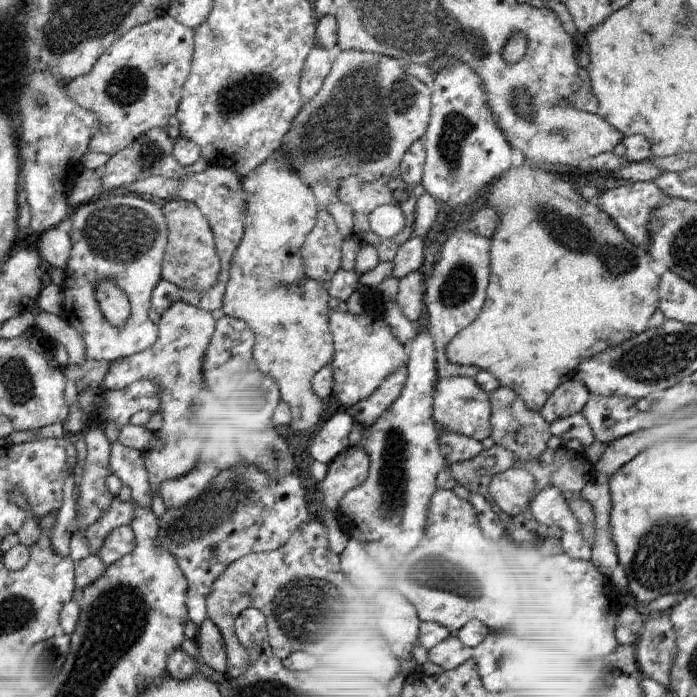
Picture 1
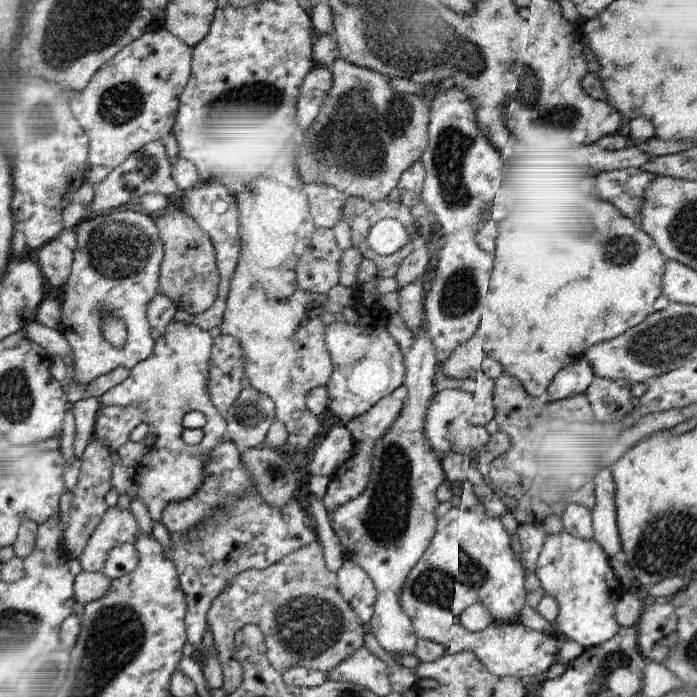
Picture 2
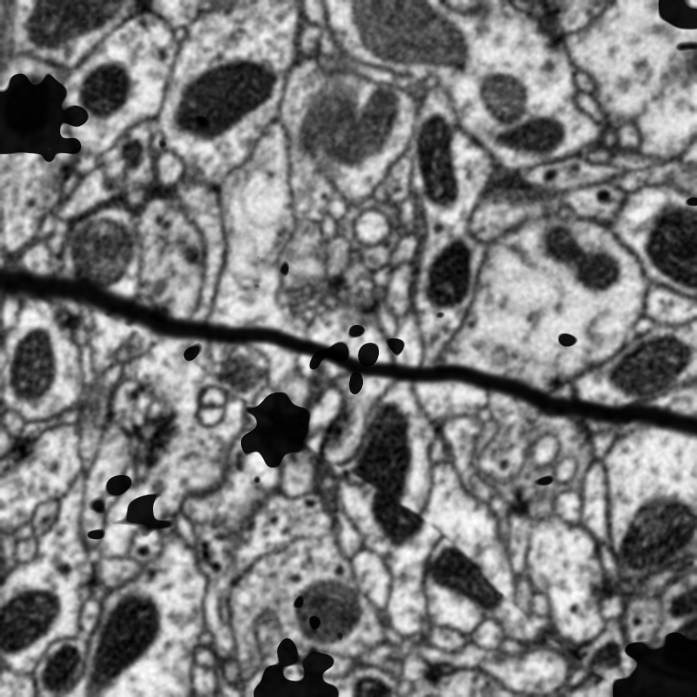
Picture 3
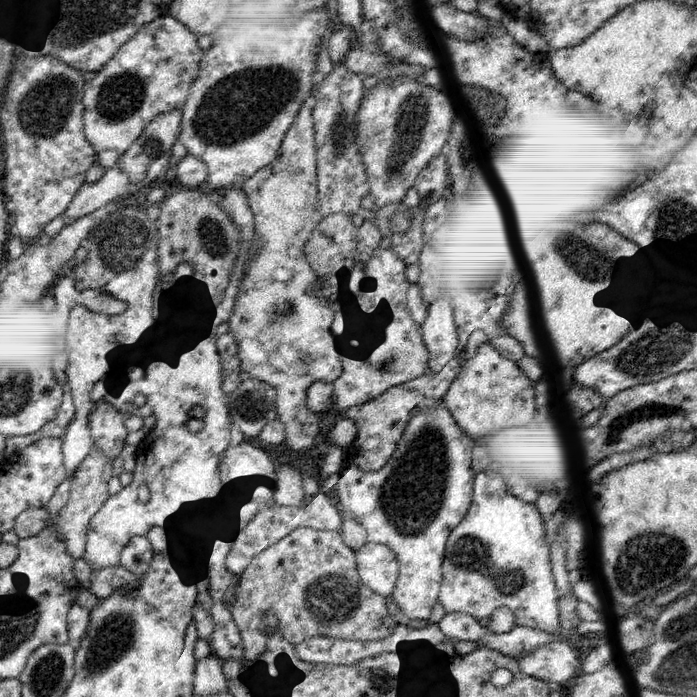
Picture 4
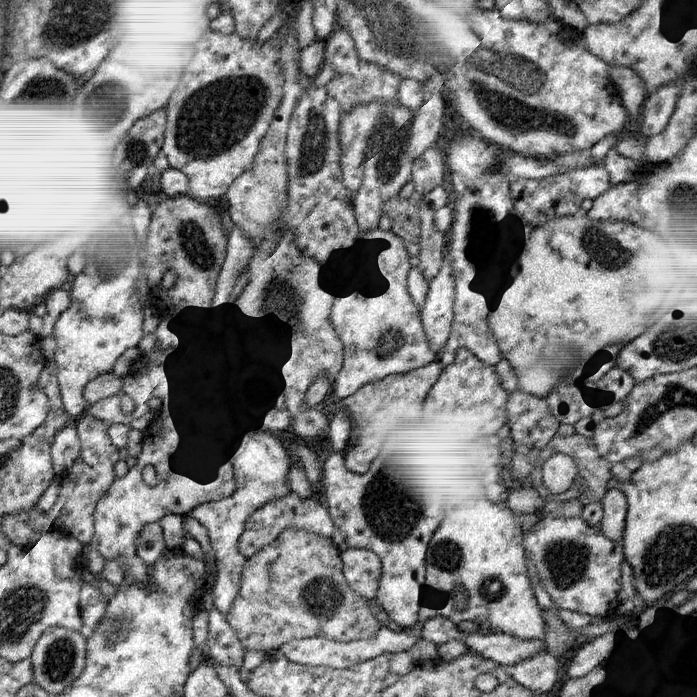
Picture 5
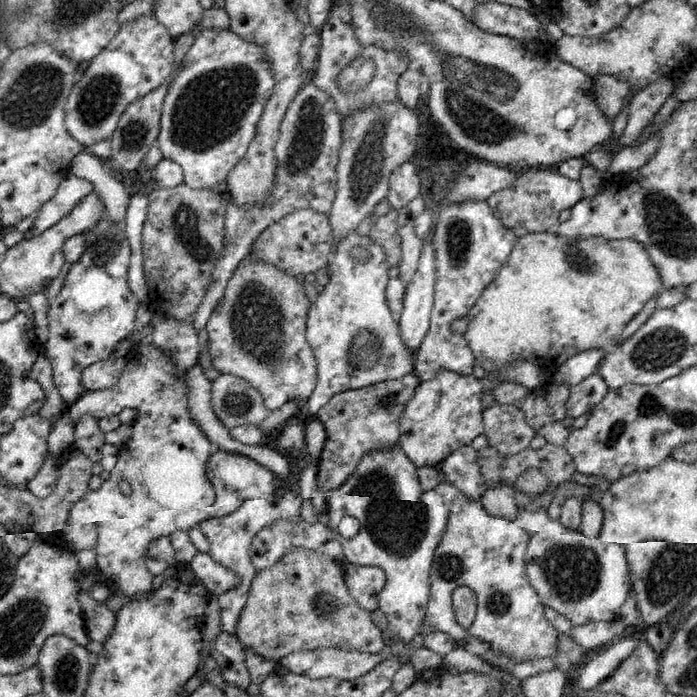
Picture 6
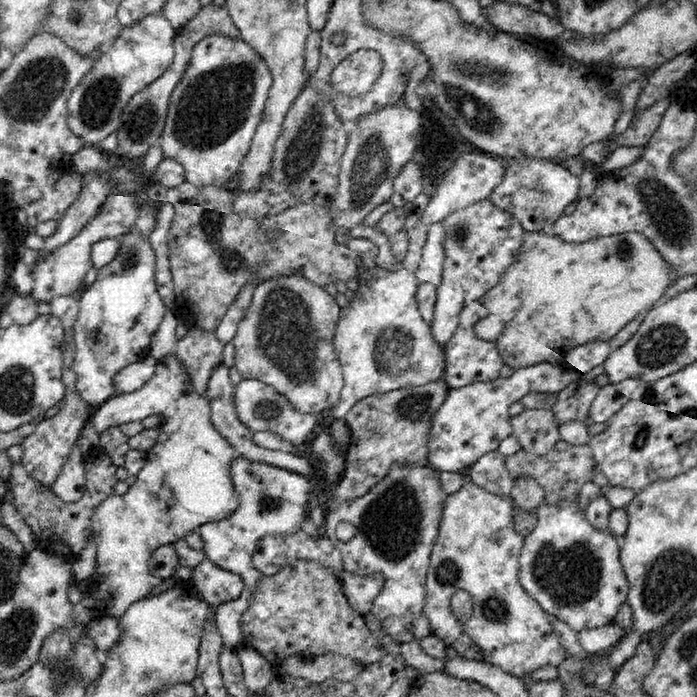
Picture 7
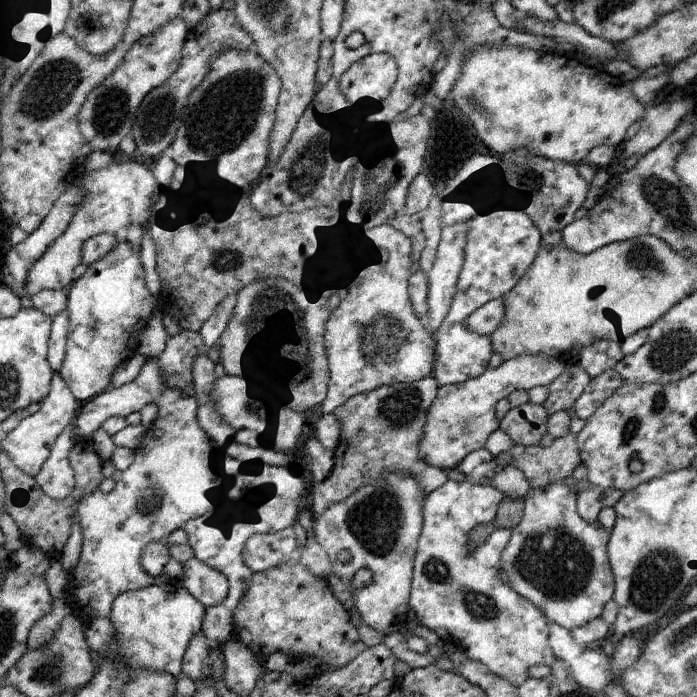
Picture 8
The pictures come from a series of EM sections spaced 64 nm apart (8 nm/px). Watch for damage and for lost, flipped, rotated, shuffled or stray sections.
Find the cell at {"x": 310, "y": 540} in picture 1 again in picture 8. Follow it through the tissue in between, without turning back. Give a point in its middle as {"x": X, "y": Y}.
{"x": 288, "y": 610}

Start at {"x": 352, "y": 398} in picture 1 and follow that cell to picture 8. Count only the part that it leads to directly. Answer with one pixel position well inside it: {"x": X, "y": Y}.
{"x": 373, "y": 339}

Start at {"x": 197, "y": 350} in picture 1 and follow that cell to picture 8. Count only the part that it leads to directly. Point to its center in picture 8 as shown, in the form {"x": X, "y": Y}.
{"x": 175, "y": 479}

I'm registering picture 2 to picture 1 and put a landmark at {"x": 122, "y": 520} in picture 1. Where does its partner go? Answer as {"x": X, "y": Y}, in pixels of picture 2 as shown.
{"x": 120, "y": 535}

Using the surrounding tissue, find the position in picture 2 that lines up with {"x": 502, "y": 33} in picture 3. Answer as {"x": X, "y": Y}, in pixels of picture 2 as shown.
{"x": 515, "y": 48}

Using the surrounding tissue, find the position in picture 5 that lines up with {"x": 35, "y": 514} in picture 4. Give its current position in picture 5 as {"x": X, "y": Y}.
{"x": 25, "y": 519}

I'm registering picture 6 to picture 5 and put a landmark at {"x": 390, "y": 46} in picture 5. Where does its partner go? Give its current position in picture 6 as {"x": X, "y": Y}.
{"x": 386, "y": 35}

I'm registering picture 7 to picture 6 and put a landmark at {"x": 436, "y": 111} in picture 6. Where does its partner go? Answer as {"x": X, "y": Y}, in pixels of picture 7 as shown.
{"x": 438, "y": 107}

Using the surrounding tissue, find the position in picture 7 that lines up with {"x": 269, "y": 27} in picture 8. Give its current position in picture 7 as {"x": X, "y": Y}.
{"x": 257, "y": 23}

